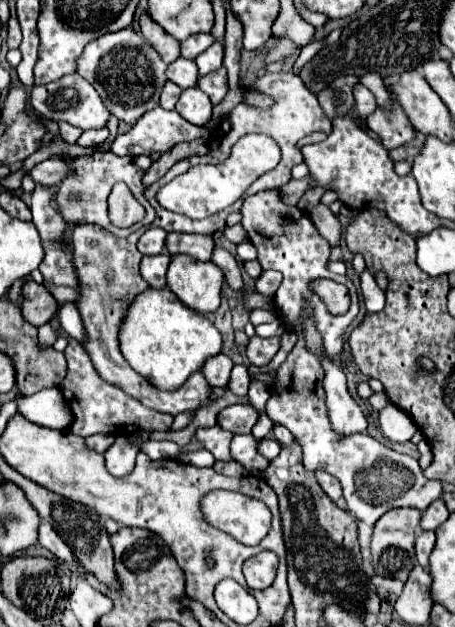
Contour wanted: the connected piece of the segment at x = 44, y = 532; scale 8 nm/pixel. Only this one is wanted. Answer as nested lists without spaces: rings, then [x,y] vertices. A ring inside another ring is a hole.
[[[41,522],[41,524],[39,524],[39,536],[37,536],[37,538],[39,538],[39,544],[45,546],[47,550],[51,550],[59,560],[81,566],[81,564],[77,562],[73,550],[59,538],[59,534],[53,530],[53,526],[51,526],[49,522]]]

